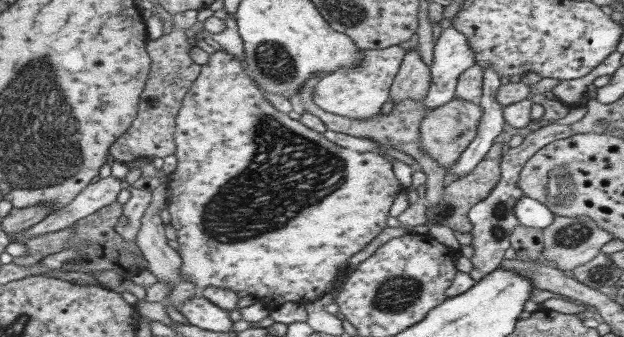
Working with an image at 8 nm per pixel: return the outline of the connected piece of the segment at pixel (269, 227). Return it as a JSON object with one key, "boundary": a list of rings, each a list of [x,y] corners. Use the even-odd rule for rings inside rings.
{"boundary":[[[224,49],[210,54],[208,62],[201,66],[199,76],[195,78],[195,82],[191,84],[191,88],[183,98],[175,126],[175,156],[178,163],[175,171],[165,179],[167,187],[171,190],[168,211],[171,214],[170,223],[177,230],[179,248],[176,250],[181,255],[179,271],[185,279],[195,283],[195,288],[199,292],[209,286],[234,290],[236,293],[245,290],[249,295],[263,300],[270,311],[287,301],[306,304],[331,293],[334,289],[335,276],[343,266],[347,266],[349,258],[369,244],[386,227],[391,205],[396,196],[404,190],[393,171],[391,158],[371,151],[356,151],[334,144],[327,140],[323,133],[313,131],[300,120],[291,119],[287,113],[275,109],[249,76],[243,62]]]}

